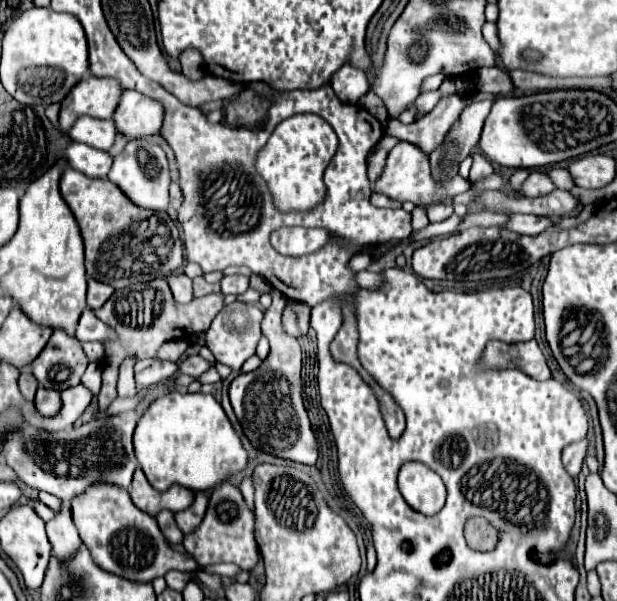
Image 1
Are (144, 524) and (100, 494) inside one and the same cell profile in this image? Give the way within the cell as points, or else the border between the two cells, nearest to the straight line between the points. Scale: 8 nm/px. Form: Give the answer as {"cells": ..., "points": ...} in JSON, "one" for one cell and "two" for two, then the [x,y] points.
{"cells":"one","points":[[138,517],[122,500]]}

